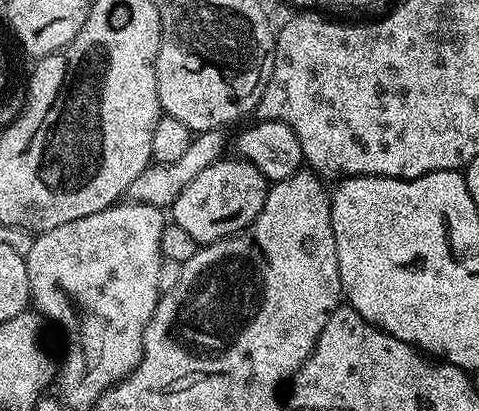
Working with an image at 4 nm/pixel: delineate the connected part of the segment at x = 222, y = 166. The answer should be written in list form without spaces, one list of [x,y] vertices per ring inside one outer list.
[[[238,157],[229,158],[201,171],[169,208],[170,217],[185,228],[197,244],[219,242],[244,230],[261,212],[267,199],[268,178],[251,162]]]

